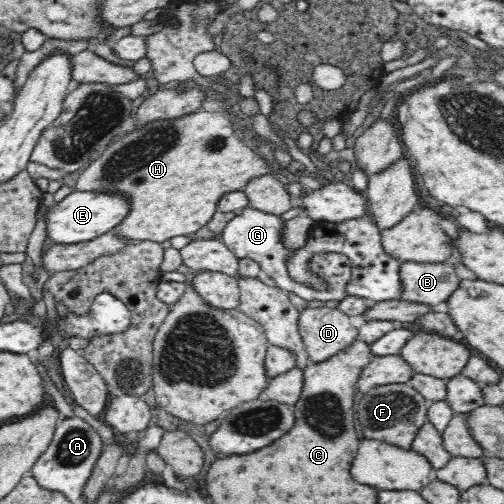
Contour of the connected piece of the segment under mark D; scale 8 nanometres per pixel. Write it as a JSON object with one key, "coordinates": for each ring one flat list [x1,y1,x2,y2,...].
{"coordinates":[[329,307,302,310,298,326,308,358,316,364,344,352,359,334,346,313]]}

